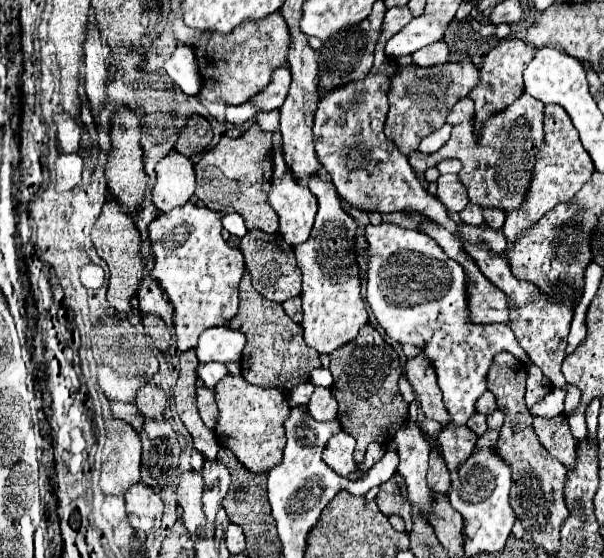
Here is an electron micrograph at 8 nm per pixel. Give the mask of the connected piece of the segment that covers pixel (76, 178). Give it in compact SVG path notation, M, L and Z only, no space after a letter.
M60 153L54 163L54 169L56 169L56 191L58 193L70 191L82 181L82 157L78 153L72 153L72 155Z

